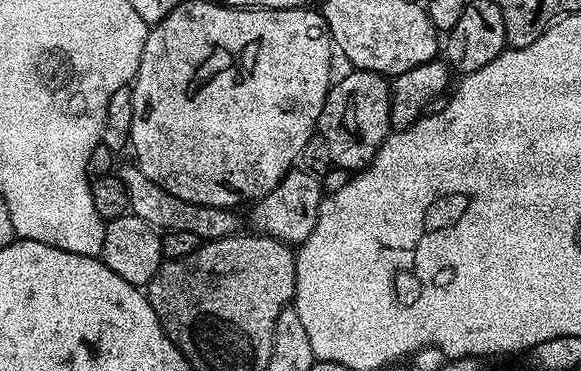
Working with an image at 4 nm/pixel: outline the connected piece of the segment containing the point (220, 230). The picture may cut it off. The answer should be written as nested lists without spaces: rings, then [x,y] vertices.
[[[137,165],[118,168],[119,180],[125,185],[125,193],[129,197],[130,214],[141,217],[150,227],[162,233],[176,231],[177,233],[194,233],[201,241],[209,239],[224,239],[240,230],[236,212],[230,207],[214,207],[213,205],[197,205],[193,201],[181,201],[181,197],[173,197],[161,185],[149,181],[145,173]]]

